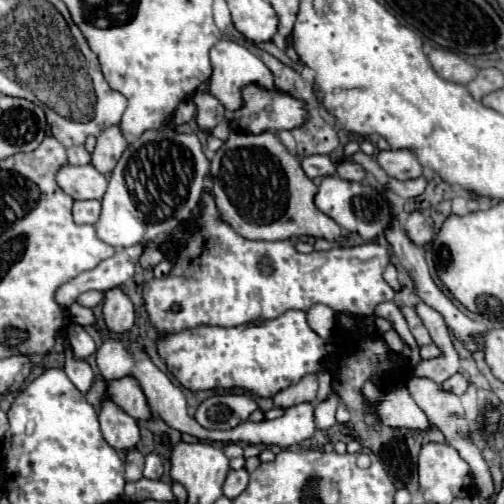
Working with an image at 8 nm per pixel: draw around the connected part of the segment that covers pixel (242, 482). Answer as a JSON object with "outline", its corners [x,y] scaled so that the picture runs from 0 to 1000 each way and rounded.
{"outline":[[[456,933],[444,956],[444,984],[464,992],[472,980],[484,976],[484,968],[492,964],[492,937],[480,933]]]}

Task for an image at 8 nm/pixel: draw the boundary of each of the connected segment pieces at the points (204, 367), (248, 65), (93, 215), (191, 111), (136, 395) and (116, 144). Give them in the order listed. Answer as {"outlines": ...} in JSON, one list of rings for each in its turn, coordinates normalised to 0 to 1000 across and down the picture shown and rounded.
{"outlines":[[[[571,615],[556,631],[516,643],[480,643],[468,651],[389,647],[345,663],[321,663],[310,687],[317,710],[365,770],[484,770],[516,790],[540,790],[556,774],[587,762],[603,742],[635,738],[647,706],[679,690],[667,679],[635,671],[611,647],[599,615]]],[[[440,75],[433,79],[421,95],[417,95],[417,123],[421,123],[421,151],[417,151],[417,187],[429,190],[437,198],[437,206],[452,218],[452,222],[468,222],[472,214],[484,210],[480,198],[480,175],[492,167],[508,167],[524,179],[544,173],[544,155],[538,141],[518,121],[508,115],[492,95],[472,87],[464,79]]],[[[155,397],[143,409],[147,440],[151,444],[190,444],[198,429],[198,401],[194,397]]],[[[381,198],[361,202],[361,206],[349,214],[349,226],[353,226],[353,250],[357,250],[357,246],[369,246],[369,242],[377,242],[377,238],[385,234],[389,210],[381,210]]],[[[238,750],[238,758],[214,762],[218,794],[238,806],[246,817],[254,817],[270,833],[298,829],[302,817],[294,813],[294,798],[286,790],[286,778],[278,774],[278,762],[266,750]]],[[[218,250],[214,258],[206,258],[198,270],[194,270],[194,282],[190,282],[190,298],[183,302],[183,329],[202,341],[202,345],[214,345],[226,337],[238,306],[250,298],[250,278],[238,262],[234,250]]]]}

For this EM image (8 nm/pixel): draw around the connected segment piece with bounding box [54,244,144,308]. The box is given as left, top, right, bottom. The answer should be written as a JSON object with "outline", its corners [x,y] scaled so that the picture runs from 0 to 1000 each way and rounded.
{"outline":[[[286,484],[234,496],[222,512],[206,516],[187,536],[163,540],[159,548],[123,563],[107,583],[111,599],[123,611],[139,611],[163,579],[175,579],[175,575],[206,579],[206,575],[218,575],[222,567],[246,567],[246,560],[262,552],[270,520],[282,508],[282,500],[286,500]]]}

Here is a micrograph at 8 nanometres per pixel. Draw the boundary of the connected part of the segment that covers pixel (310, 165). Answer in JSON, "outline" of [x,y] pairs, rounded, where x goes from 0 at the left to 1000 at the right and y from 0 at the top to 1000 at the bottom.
{"outline":[[[607,310],[599,313],[599,337],[611,353],[659,349],[667,343],[667,325],[651,310]]]}

